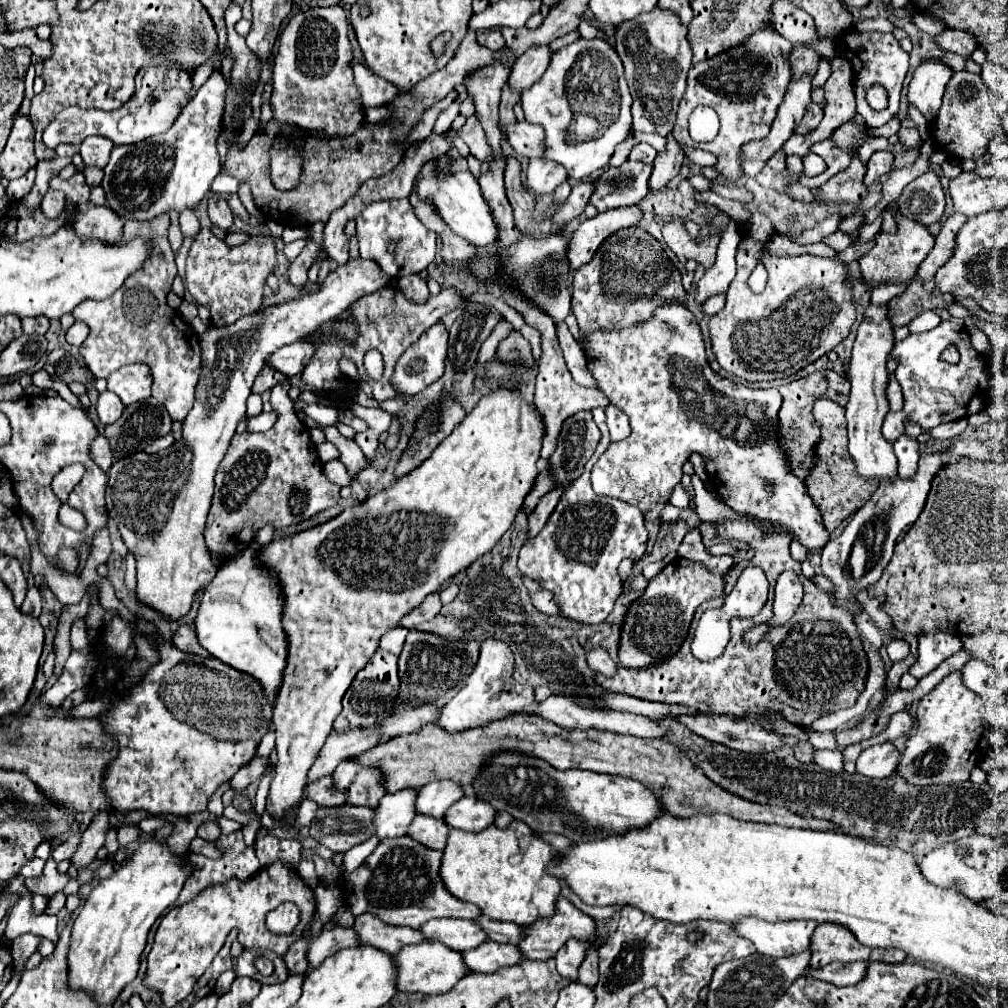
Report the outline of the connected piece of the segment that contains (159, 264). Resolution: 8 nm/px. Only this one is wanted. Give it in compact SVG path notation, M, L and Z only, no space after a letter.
M160 215L146 225L138 221L126 223L120 243L128 243L142 235L152 243L152 253L112 297L102 301L88 299L80 303L72 315L90 328L79 352L94 377L108 377L130 363L146 363L152 369L152 397L166 407L174 421L184 421L194 403L194 389L200 375L200 345L192 327L184 323L166 303L166 293L176 277L174 251L168 243L168 227L168 215Z

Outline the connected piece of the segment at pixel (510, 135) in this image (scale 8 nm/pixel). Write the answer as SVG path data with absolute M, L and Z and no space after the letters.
M516 121L512 125L498 125L502 133L506 133L508 143L518 155L524 155L528 159L532 157L542 157L542 127L526 123L526 121Z

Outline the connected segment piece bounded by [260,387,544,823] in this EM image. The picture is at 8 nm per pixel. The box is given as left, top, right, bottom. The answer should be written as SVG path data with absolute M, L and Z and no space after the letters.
M494 389L478 401L418 471L404 475L404 479L368 497L364 503L344 509L324 525L262 547L262 563L278 573L286 595L282 623L290 641L288 665L272 717L278 753L266 801L266 811L272 819L286 823L286 813L302 803L308 771L332 731L332 723L342 709L342 697L354 675L378 649L378 639L394 629L426 595L436 593L446 579L468 569L478 557L490 551L510 529L538 477L536 463L540 459L542 437L544 423L540 411L526 403L518 389Z

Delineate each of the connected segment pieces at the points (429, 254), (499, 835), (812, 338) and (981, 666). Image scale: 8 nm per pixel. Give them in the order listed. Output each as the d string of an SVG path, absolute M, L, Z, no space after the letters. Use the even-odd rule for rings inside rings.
M388 199L388 201L370 203L370 207L366 207L355 221L360 257L378 259L378 263L382 263L382 269L386 271L386 275L390 275L392 279L400 279L404 275L424 271L432 263L434 253L436 253L434 233L428 231L418 221L408 199ZM390 243L396 245L394 253L388 253Z
M512 821L506 829L490 825L480 833L450 829L440 859L440 879L448 893L460 901L474 903L490 919L526 925L554 913L560 881L546 875L546 867L554 857L552 847L538 839L526 823Z
M750 233L742 235L736 251L738 273L728 289L726 305L714 317L710 317L710 341L712 353L722 369L728 373L746 379L746 381L772 381L788 377L806 365L814 363L824 353L832 351L838 343L842 343L852 323L856 321L856 307L852 303L852 281L846 271L846 265L834 257L818 257L818 255L794 255L794 257L776 257L764 255L764 243L750 237ZM762 263L768 271L768 283L762 293L754 293L748 287L748 277L754 267Z
M970 659L964 667L962 667L962 683L972 689L978 695L986 693L986 683L990 679L990 675L994 673L994 669L990 665L986 665L980 659Z

